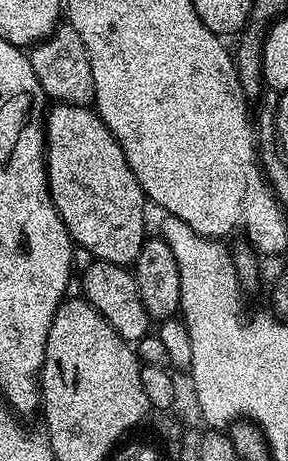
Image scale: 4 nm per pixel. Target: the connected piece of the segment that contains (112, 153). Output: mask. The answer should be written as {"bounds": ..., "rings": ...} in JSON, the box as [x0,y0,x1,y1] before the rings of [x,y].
{"bounds":[44,103,148,265],"rings":[[[55,103],[45,113],[44,133],[50,200],[61,214],[71,241],[92,252],[95,259],[133,265],[146,239],[148,201],[112,130],[104,126],[93,107]]]}

